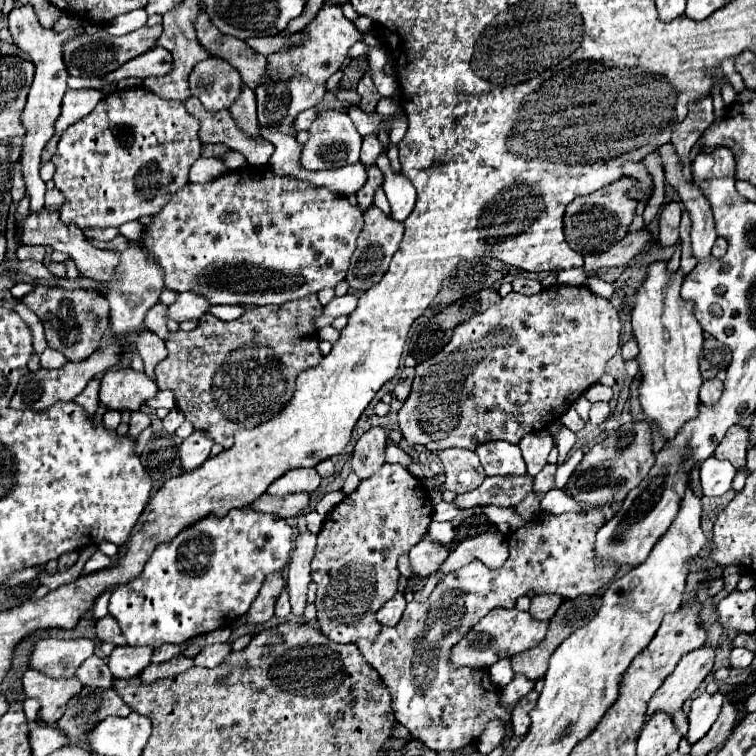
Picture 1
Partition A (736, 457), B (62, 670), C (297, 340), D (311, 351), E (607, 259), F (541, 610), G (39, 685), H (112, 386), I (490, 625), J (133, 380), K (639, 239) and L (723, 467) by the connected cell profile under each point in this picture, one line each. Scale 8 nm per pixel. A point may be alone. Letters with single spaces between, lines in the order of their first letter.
A
B
C D
E K
F
G
H J
I
L

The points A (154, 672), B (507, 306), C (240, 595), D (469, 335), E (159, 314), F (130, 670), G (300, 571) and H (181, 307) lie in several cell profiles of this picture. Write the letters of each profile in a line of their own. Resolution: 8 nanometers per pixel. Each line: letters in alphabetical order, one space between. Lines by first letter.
A
B D
C
E
F
G
H

